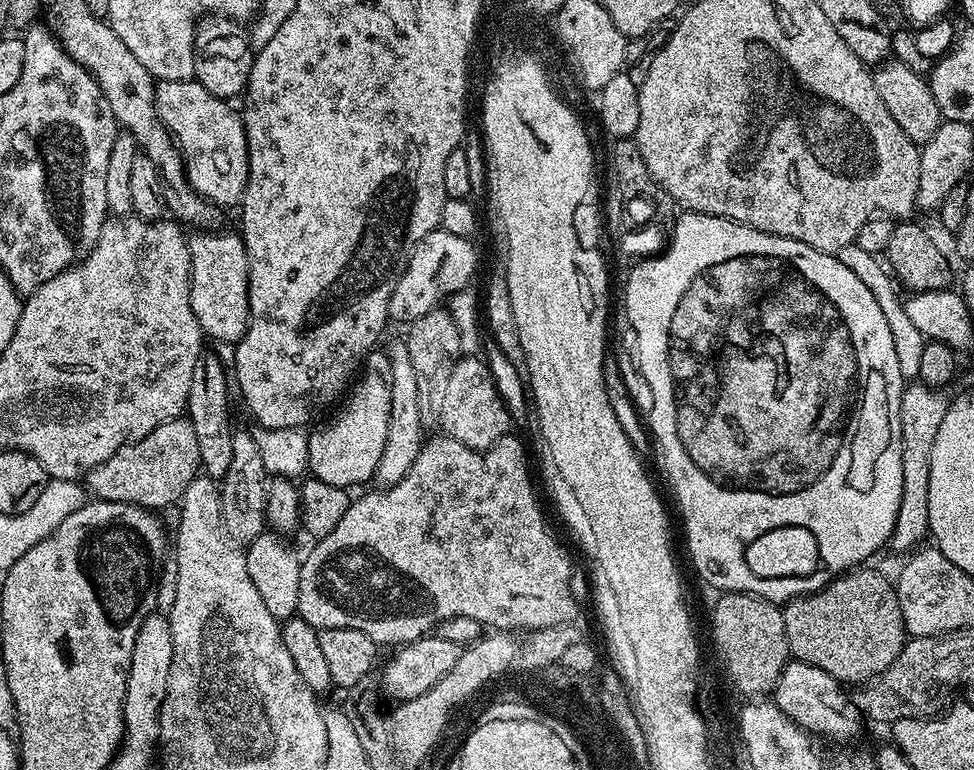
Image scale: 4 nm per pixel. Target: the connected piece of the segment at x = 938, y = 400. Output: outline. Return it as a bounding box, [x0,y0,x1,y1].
[890,382,949,553]

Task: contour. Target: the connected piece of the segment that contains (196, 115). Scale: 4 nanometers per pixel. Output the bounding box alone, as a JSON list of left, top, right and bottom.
[156,78,248,206]

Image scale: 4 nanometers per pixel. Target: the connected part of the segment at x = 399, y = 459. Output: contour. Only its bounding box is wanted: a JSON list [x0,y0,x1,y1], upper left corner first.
[374,338,426,485]

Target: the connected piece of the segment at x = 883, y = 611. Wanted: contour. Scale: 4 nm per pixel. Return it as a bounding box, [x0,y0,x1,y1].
[782,566,906,686]

